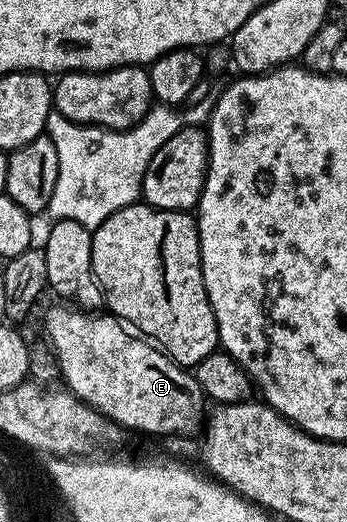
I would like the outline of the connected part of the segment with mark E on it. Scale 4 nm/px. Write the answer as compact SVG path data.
M66 304L58 305L62 306L54 306L47 312L42 326L46 329L45 341L54 350L65 389L127 431L139 430L142 434L190 434L197 426L199 429L203 425L204 395L200 384L187 367L178 365L169 354L145 337L135 336L109 312L83 312Z

